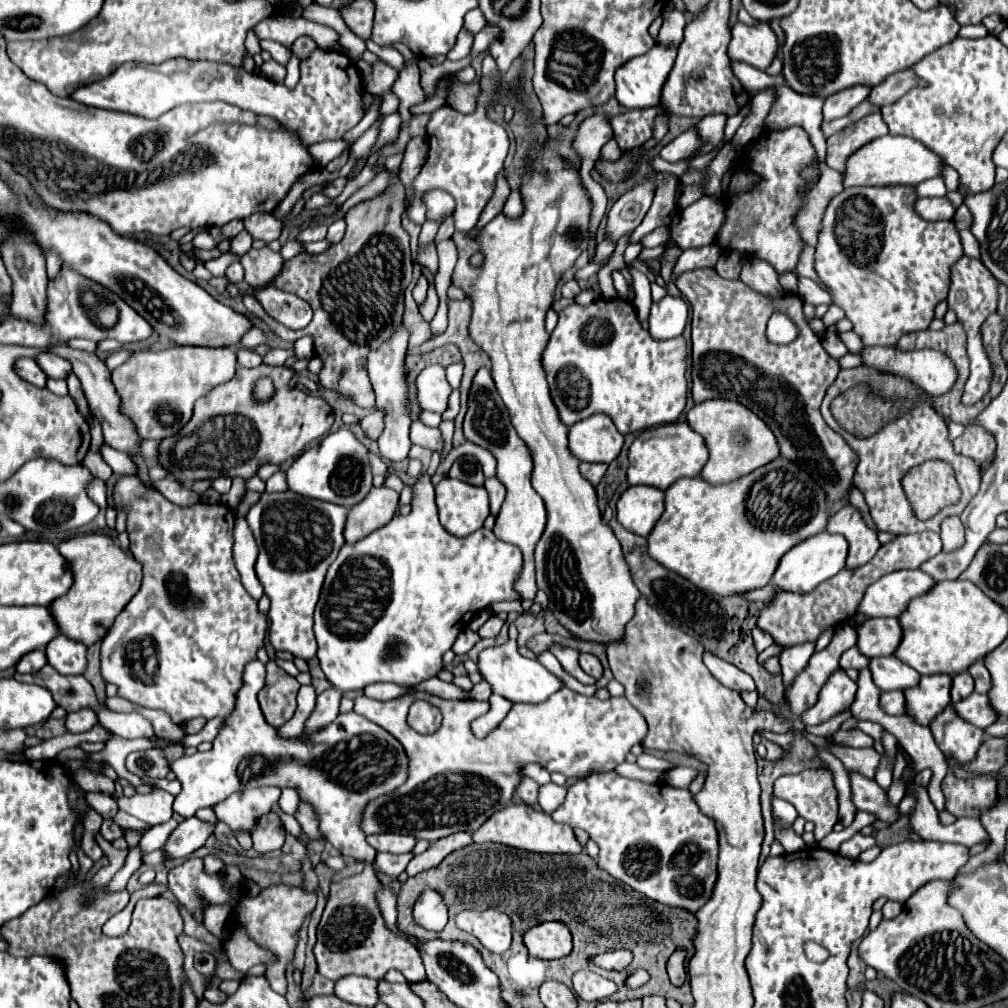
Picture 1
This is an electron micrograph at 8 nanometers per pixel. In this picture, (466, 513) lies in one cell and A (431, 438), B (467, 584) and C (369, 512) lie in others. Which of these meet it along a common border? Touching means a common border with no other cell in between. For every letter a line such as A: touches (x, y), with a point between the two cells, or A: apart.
A: apart
B: touches (442, 525)
C: apart

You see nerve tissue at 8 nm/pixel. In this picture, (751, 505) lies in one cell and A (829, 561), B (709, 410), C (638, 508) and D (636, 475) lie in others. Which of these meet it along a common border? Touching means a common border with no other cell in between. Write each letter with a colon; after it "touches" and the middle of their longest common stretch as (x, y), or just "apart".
A: touches (790, 549)
B: touches (737, 477)
C: touches (659, 516)
D: touches (681, 477)

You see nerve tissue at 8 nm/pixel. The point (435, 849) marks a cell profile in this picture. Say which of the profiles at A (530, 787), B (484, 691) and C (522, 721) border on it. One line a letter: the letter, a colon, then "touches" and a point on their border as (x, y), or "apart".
A: apart
B: apart
C: touches (451, 834)

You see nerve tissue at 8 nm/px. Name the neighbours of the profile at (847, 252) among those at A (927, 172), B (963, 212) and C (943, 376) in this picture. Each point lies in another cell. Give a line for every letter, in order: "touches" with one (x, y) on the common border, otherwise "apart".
A: touches (879, 185)
B: touches (955, 225)
C: touches (880, 345)

